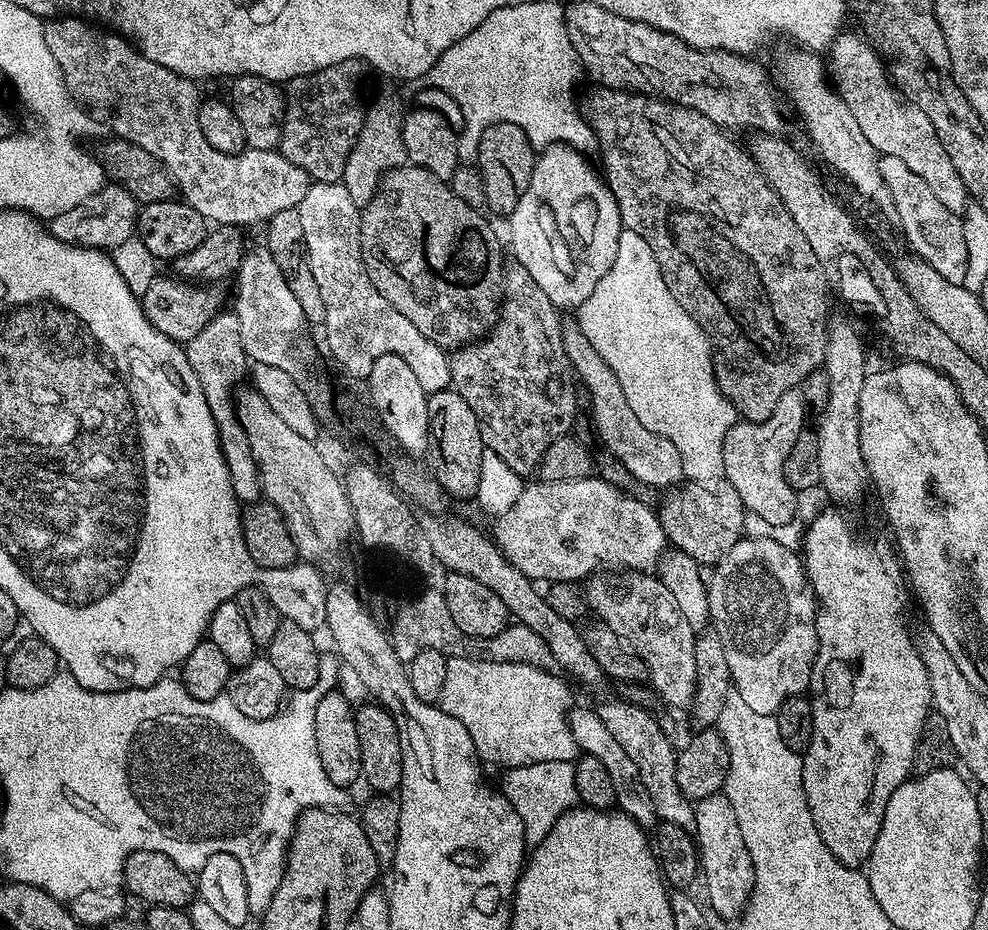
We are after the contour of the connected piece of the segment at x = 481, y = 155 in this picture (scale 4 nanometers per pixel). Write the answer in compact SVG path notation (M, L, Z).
M492 124L480 135L474 164L482 178L482 190L486 190L484 203L487 211L497 212L501 218L511 216L514 206L518 206L518 198L522 198L530 182L532 168L536 164L533 146L526 134L513 124Z

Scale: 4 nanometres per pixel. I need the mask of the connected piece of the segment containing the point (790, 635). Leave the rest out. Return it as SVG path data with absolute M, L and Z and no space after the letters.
M771 537L741 538L711 569L707 577L708 614L726 646L732 687L757 714L773 715L792 696L809 691L816 661L816 595L804 571L804 561L793 549Z

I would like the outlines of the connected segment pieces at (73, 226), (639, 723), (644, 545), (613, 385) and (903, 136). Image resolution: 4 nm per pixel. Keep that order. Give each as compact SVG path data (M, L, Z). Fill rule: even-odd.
M108 182L97 193L78 203L78 206L52 218L50 231L54 238L67 244L79 244L81 248L111 250L122 242L133 239L137 215L138 202L135 198L122 185Z
M631 699L604 700L598 704L596 713L602 718L606 730L614 734L618 746L630 754L634 766L638 766L638 774L642 774L642 783L654 801L654 810L660 820L674 822L674 826L682 826L685 830L695 833L696 809L693 801L678 790L678 774L676 773L677 745L672 745L673 737L662 732L655 715L648 713L649 709L642 704L633 704Z
M593 474L586 478L574 478L554 482L541 479L540 484L521 487L520 497L501 516L495 517L494 543L504 557L533 582L584 582L605 564L608 570L635 570L648 572L659 565L666 552L666 537L660 525L659 515L652 512L643 500L635 500L622 490L610 486Z
M565 331L564 349L572 363L573 373L590 396L592 420L605 451L614 454L626 470L649 490L671 490L677 487L685 479L685 475L682 470L682 458L678 449L674 447L674 442L670 442L670 438L654 434L639 421L626 399L626 394L623 393L617 375L606 366L598 350L590 346L590 342L581 332Z
M844 30L832 41L830 79L836 92L842 102L846 102L850 115L858 121L862 134L866 134L877 154L906 162L906 166L910 166L910 170L914 170L914 174L930 186L930 194L934 194L934 198L938 198L951 212L963 213L963 208L970 204L970 197L962 178L958 178L958 170L954 170L954 162L950 162L942 142L938 142L938 134L934 134L930 118L926 118L914 102L901 94L881 53L869 40L863 40L856 32Z

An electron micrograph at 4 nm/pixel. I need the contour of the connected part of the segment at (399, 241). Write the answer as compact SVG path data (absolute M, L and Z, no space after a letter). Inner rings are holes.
M407 162L382 177L374 198L363 205L360 213L360 253L370 282L398 314L410 318L430 342L445 350L463 348L487 336L500 319L506 259L500 253L500 240L487 218L481 209L466 206L454 194L451 183Z

